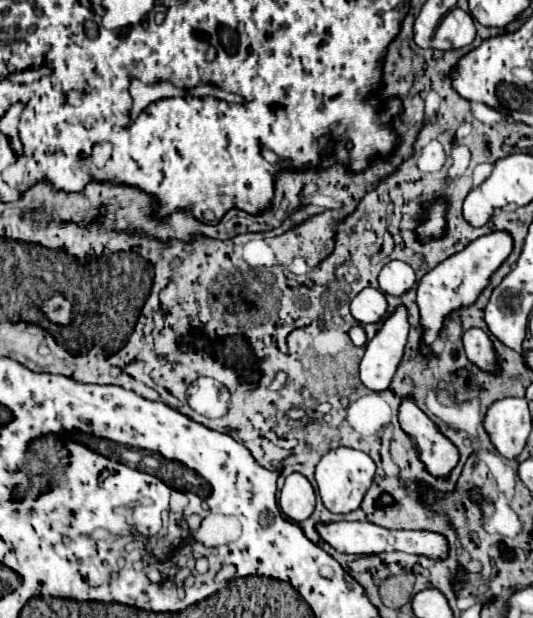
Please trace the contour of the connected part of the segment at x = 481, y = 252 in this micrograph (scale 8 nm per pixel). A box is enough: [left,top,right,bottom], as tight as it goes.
[416,231,512,353]

